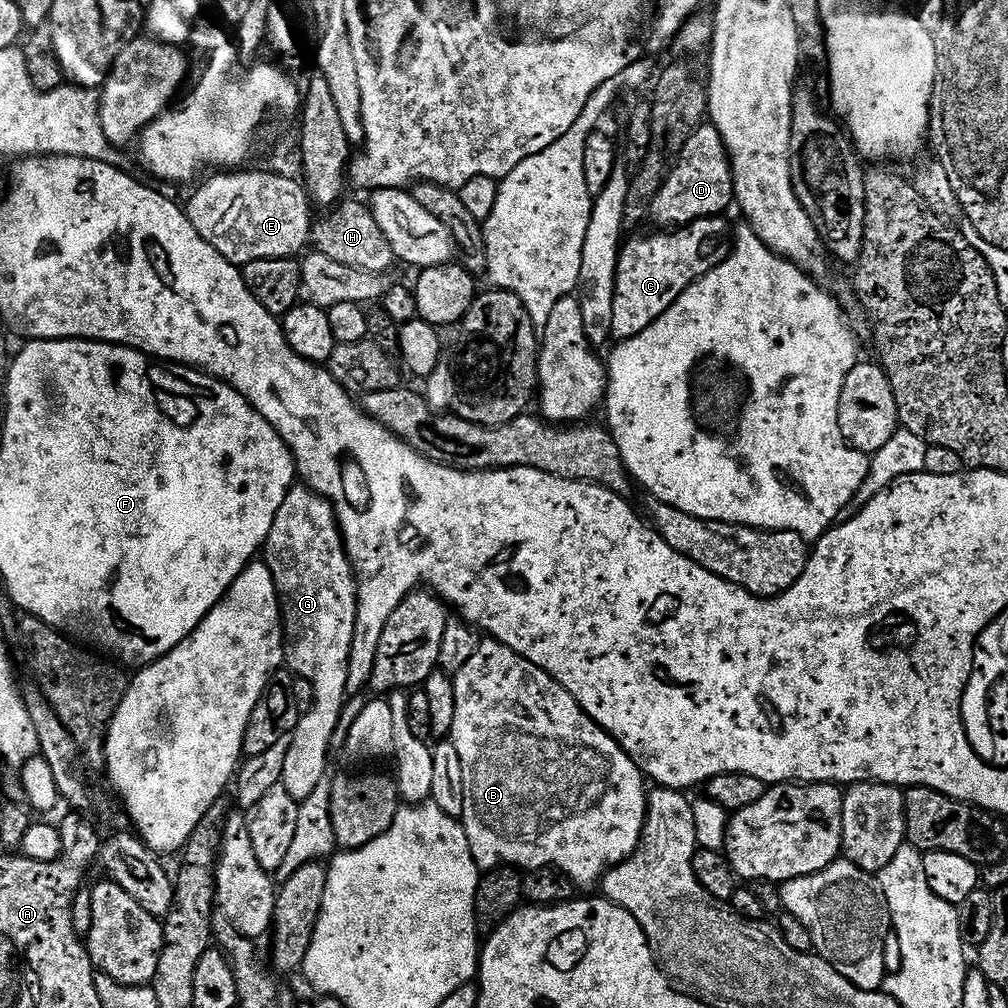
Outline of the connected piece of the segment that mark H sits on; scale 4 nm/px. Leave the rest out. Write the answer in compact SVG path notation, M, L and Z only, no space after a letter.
M344 198L335 207L323 213L312 225L310 244L313 249L330 258L334 262L342 262L342 266L350 266L367 272L387 273L391 264L397 263L390 242L386 242L386 234L374 222L374 214L367 203L359 204L356 200Z

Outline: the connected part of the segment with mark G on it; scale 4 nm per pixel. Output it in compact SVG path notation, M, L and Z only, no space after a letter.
M294 486L286 494L278 514L274 518L274 526L270 526L270 534L262 549L263 563L268 565L270 574L274 578L276 593L280 599L280 618L284 622L284 658L287 667L296 676L306 678L310 682L312 692L320 692L320 712L322 714L345 715L344 699L350 696L348 690L348 659L350 658L350 646L356 637L356 575L352 572L352 563L348 561L348 552L344 549L344 538L340 535L340 526L336 522L336 512L328 503L311 488L307 486Z

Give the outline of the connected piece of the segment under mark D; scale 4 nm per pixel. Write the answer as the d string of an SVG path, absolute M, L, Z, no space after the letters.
M705 122L694 130L694 134L686 142L680 152L680 159L676 161L672 173L664 179L663 184L655 189L656 197L652 200L652 220L664 230L684 228L696 220L707 220L709 216L720 216L734 204L732 195L732 168L728 162L728 152L724 149L722 138L711 122Z

